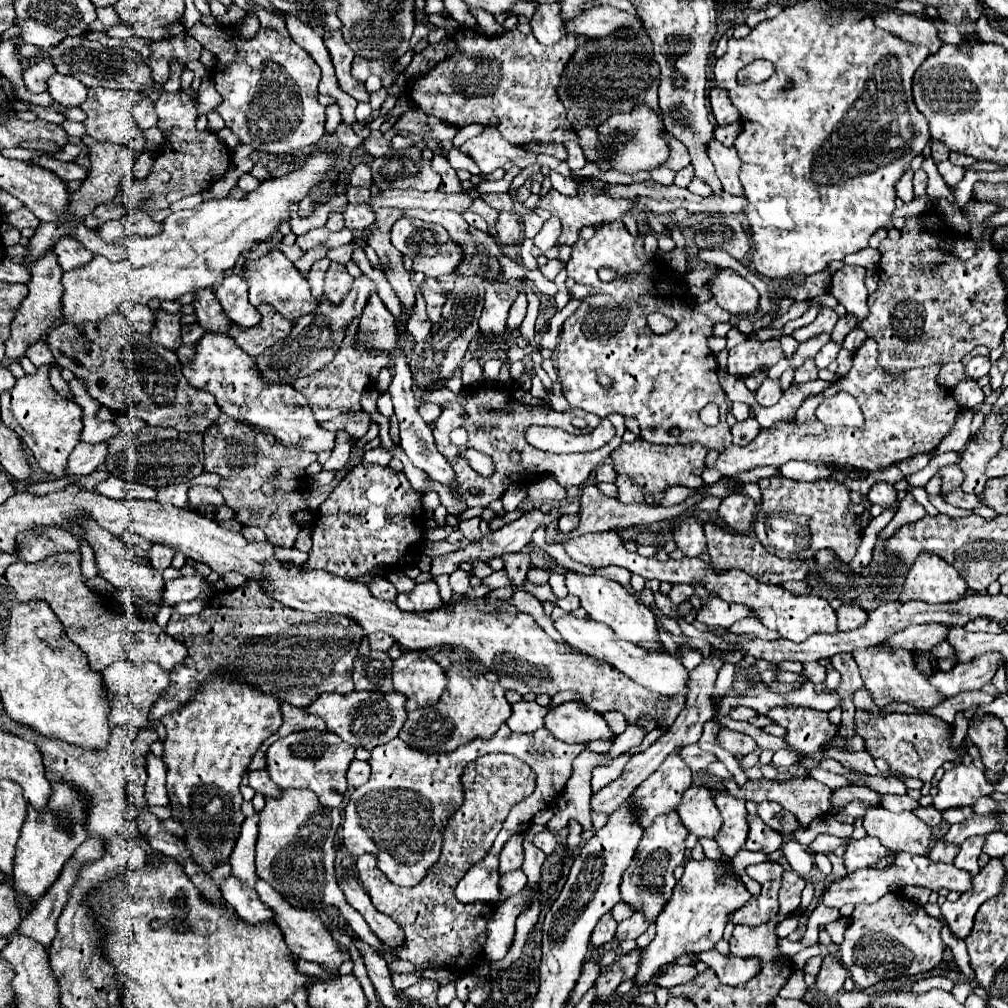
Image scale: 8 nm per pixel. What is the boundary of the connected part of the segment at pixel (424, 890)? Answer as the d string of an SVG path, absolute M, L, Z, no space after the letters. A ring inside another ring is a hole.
M489 754L489 756L481 756L475 762L469 762L463 776L463 804L459 806L459 810L449 818L447 826L445 826L445 834L443 834L443 846L441 846L441 856L439 860L431 866L429 874L417 884L417 886L397 886L393 884L379 868L377 868L377 858L373 854L367 856L359 856L357 858L357 876L363 882L363 888L367 890L367 894L371 896L373 906L389 916L391 920L395 920L403 934L405 934L405 942L401 946L391 948L391 954L395 958L401 960L409 960L415 966L421 964L433 964L435 968L449 968L449 970L459 970L459 972L473 972L473 968L485 960L483 954L483 946L487 940L487 924L493 920L493 904L489 902L471 902L471 904L463 904L455 898L455 886L459 882L459 878L463 878L471 866L475 866L477 862L481 862L493 842L495 836L499 834L503 820L507 818L509 810L521 802L523 798L531 796L535 790L535 774L529 772L529 766L525 766L525 762L521 762L519 758L513 758L511 754Z

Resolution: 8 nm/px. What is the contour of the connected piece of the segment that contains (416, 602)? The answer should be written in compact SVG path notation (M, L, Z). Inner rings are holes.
M425 582L417 584L413 592L409 594L399 594L397 596L397 608L413 614L423 614L423 612L433 612L439 610L443 600L439 596L439 588L435 582Z

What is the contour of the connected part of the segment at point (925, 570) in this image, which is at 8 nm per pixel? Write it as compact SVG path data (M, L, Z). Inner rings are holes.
M921 554L911 566L897 602L923 600L929 604L957 602L967 594L965 580L957 574L955 566L949 566L935 554Z

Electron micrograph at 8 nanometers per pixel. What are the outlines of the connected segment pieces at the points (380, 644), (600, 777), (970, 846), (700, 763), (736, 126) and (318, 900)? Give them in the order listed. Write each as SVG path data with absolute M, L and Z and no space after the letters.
M373 634L373 636L369 636L369 644L371 644L371 650L387 652L395 644L395 640L389 634Z
M621 754L621 756L617 756L609 766L597 766L597 768L593 770L593 780L591 780L593 794L599 792L599 790L601 790L603 786L607 786L609 782L613 782L613 780L621 774L623 766L625 766L631 758L633 758L633 754Z
M973 836L973 838L969 838L969 840L961 846L961 850L959 850L959 854L957 854L957 858L955 858L953 864L959 866L959 868L963 868L963 870L969 870L971 874L977 874L977 872L979 872L977 858L979 858L979 854L981 854L981 850L983 850L985 838L987 838L987 836Z
M697 744L681 748L681 750L679 750L679 756L683 758L683 762L691 768L693 773L707 770L709 764L717 760L715 754L711 754L711 752L703 752Z
M733 122L733 124L727 124L727 126L717 126L715 128L715 140L719 140L725 146L733 146L739 132L741 132L741 122Z
M285 790L279 800L267 798L259 814L257 876L269 882L295 908L315 910L321 906L337 906L343 914L349 904L337 886L333 866L333 840L339 824L341 812L321 806L309 790Z

